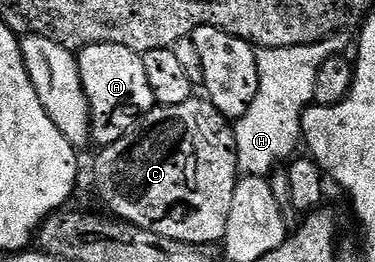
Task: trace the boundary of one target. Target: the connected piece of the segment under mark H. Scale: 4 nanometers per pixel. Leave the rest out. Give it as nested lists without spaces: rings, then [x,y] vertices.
[[[338,31],[309,45],[256,50],[257,97],[253,97],[253,105],[233,123],[237,161],[243,175],[267,177],[296,154],[295,146],[300,146],[303,137],[303,113],[315,103],[317,69],[321,69],[329,57],[348,50],[347,37],[347,31]]]

